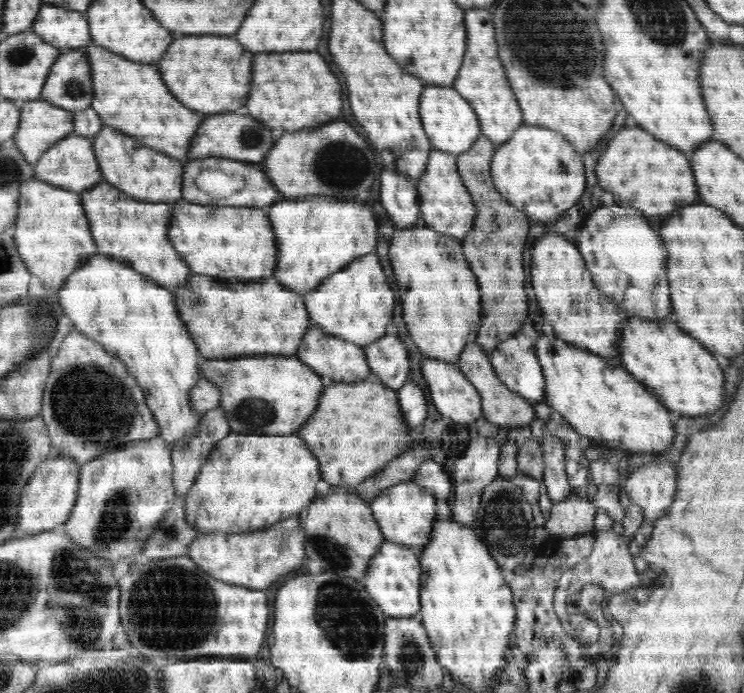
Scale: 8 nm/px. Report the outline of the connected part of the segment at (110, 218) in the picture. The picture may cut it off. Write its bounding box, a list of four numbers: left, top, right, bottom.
[80,180,193,293]

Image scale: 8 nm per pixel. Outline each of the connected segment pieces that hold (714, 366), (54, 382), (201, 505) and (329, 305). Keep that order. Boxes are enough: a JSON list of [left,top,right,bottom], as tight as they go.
[[622,320,726,416],[40,330,159,465],[182,432,320,534],[303,253,396,346]]

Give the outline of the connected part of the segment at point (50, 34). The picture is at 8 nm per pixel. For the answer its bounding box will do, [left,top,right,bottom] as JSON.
[32,3,92,50]

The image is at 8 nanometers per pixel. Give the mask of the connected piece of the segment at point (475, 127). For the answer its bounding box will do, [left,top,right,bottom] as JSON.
[420,85,481,155]

